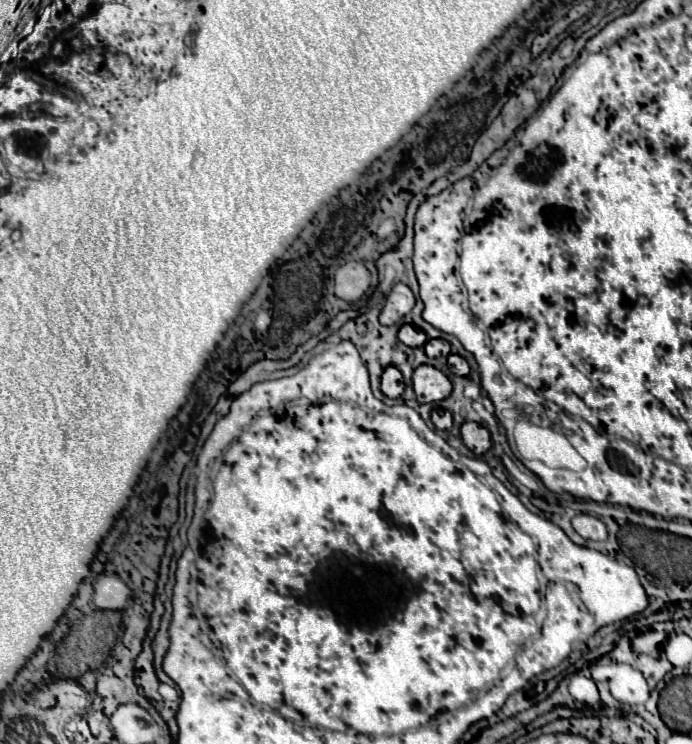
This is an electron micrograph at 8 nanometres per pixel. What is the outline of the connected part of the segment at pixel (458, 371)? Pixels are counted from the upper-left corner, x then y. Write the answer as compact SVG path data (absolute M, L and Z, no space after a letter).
M450 355L447 358L447 362L454 374L458 376L468 376L470 373L470 367L466 365L466 360L460 355Z

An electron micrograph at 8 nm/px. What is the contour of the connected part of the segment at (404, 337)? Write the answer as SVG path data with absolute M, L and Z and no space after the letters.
M402 325L398 331L398 337L404 345L410 345L410 347L422 347L428 341L426 333L416 329L414 325Z

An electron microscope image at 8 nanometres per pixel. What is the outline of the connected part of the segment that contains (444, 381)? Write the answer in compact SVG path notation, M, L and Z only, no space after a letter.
M420 365L414 371L414 391L418 403L438 403L452 393L452 383L436 367Z

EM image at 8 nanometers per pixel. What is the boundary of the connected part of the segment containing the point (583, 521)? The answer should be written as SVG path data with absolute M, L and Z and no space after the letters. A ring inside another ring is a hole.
M578 513L572 519L572 527L576 529L578 535L582 535L584 539L592 539L592 541L604 541L608 537L606 525L594 517L594 515L586 515L586 513Z

